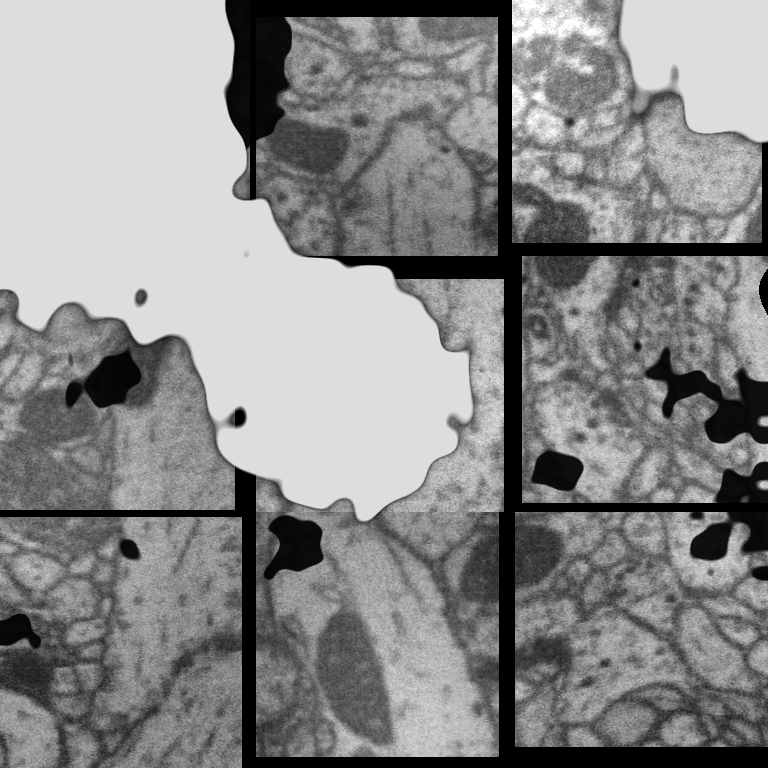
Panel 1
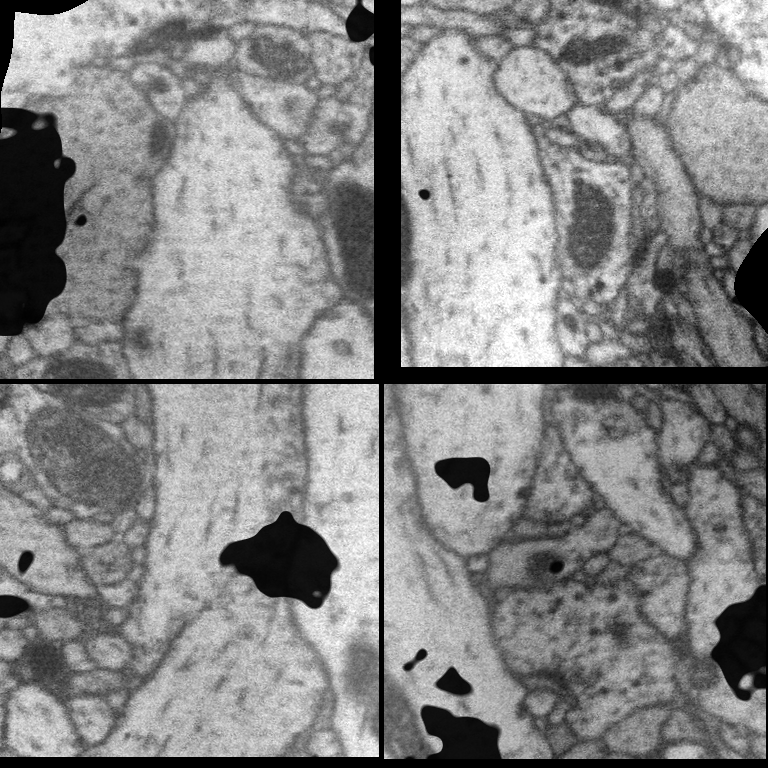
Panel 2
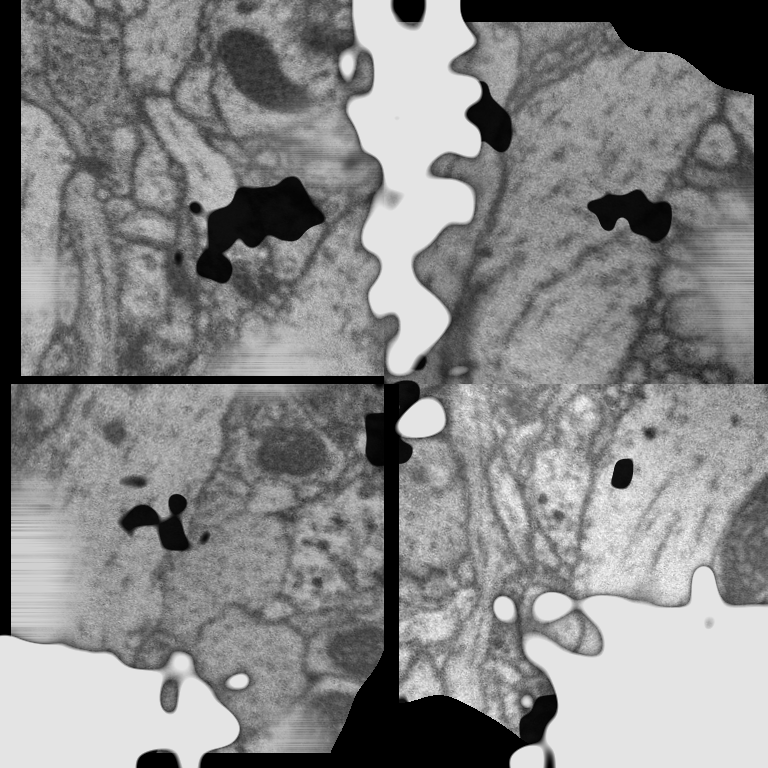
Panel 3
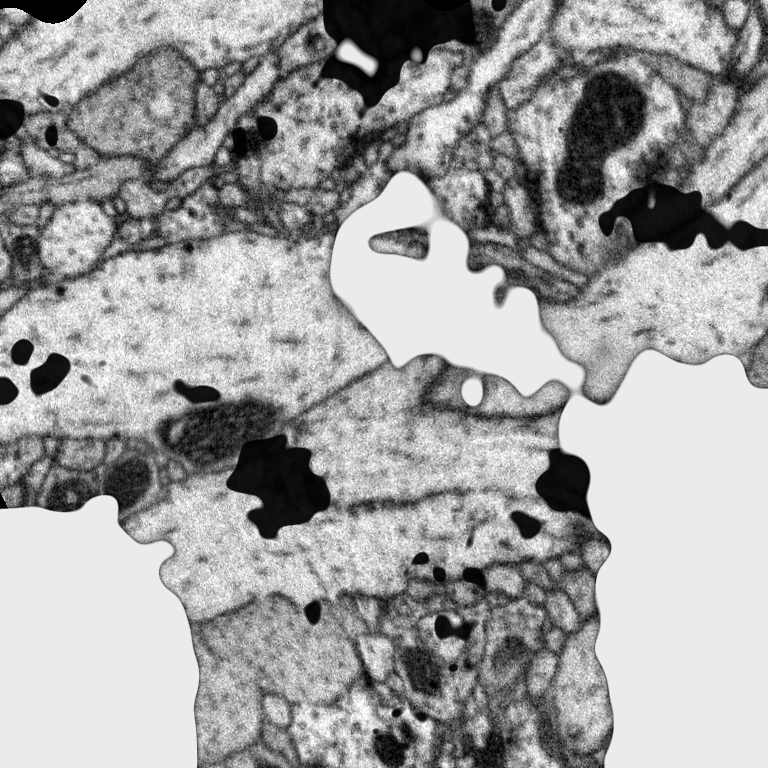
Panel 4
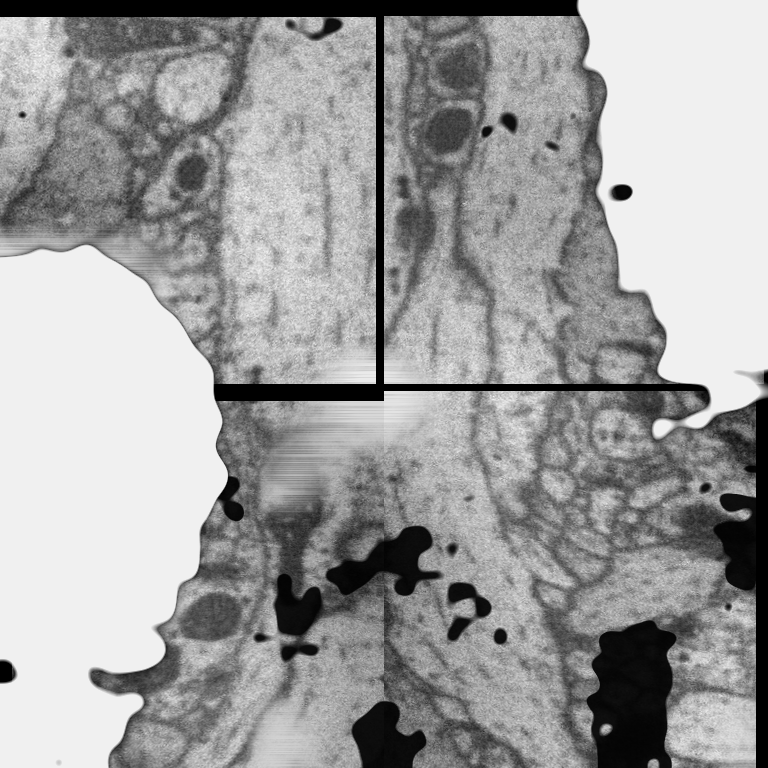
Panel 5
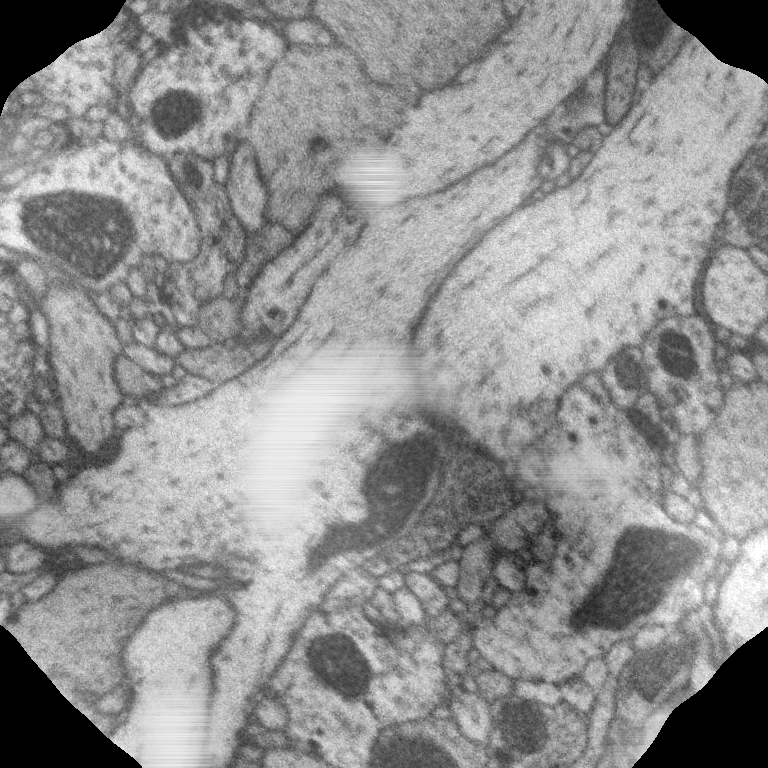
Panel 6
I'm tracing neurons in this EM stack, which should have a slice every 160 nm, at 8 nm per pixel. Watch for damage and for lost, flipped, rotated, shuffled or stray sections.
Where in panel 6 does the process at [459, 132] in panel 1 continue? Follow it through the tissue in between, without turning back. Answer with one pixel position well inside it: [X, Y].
[738, 294]

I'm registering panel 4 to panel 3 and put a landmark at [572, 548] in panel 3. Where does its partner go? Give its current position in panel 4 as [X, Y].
[162, 247]

